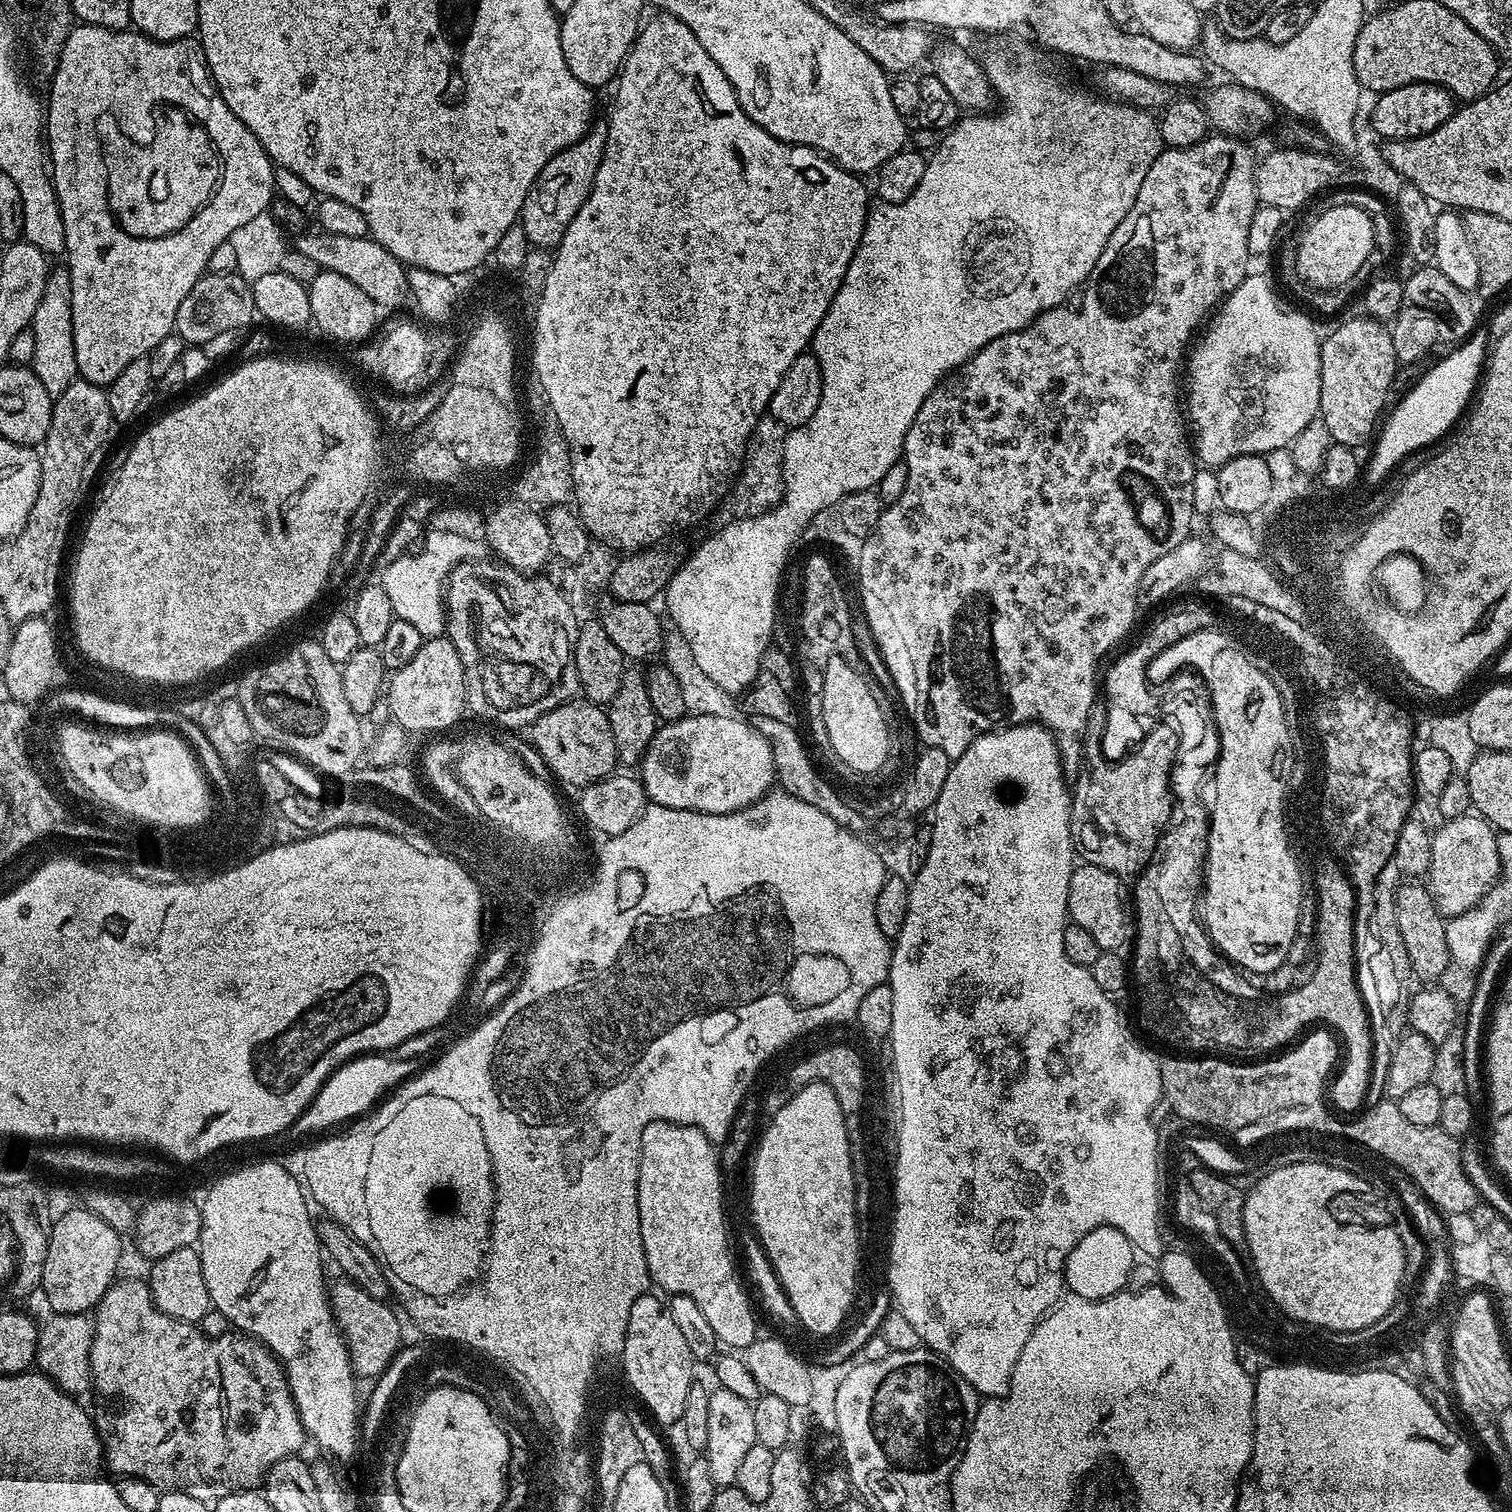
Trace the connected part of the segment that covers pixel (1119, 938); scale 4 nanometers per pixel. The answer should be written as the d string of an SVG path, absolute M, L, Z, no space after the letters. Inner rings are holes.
M1080 862L1072 869L1070 878L1070 894L1068 895L1068 918L1071 923L1082 926L1098 942L1101 952L1119 952L1125 951L1124 947L1131 945L1134 940L1134 913L1133 905L1130 903L1129 889L1124 889L1125 881L1114 873L1099 869L1098 866Z

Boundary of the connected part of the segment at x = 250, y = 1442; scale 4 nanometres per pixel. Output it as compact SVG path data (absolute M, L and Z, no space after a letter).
M117 1279L116 1283L108 1287L100 1303L96 1305L92 1325L90 1366L92 1367L92 1387L95 1395L100 1395L100 1409L94 1412L94 1423L96 1433L100 1435L102 1460L107 1471L116 1472L117 1477L137 1476L163 1491L181 1492L190 1494L190 1498L215 1502L235 1492L259 1489L264 1483L264 1477L274 1466L274 1462L299 1453L301 1451L299 1448L306 1444L306 1433L298 1410L294 1406L294 1398L290 1394L284 1365L273 1356L271 1350L265 1348L260 1341L252 1339L251 1336L237 1334L232 1330L224 1336L207 1336L196 1324L170 1318L156 1305L143 1279Z

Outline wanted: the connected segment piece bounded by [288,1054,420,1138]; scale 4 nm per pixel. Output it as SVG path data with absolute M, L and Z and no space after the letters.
M365 1054L349 1060L329 1076L307 1110L289 1128L289 1137L300 1138L303 1134L324 1130L367 1113L384 1095L414 1076L419 1068L418 1060L398 1060L388 1054Z

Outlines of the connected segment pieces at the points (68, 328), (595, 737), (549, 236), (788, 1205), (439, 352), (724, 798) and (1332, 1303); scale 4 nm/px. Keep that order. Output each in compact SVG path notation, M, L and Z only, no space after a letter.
M53 267L49 271L46 290L42 294L42 302L38 302L38 310L34 310L30 330L34 334L34 358L30 365L32 372L38 378L38 382L46 386L46 390L53 398L58 397L78 376L74 358L72 303L67 267Z
M573 698L558 706L530 725L530 743L545 760L549 773L564 784L573 784L576 790L596 783L615 773L618 757L614 746L614 730L610 730L607 711L599 704L583 698Z
M593 123L581 140L566 146L558 154L554 154L550 162L546 162L546 166L530 186L526 194L526 202L520 211L518 224L524 228L529 245L537 249L552 250L562 242L574 214L582 210L594 186L596 171L606 150L607 137L607 123Z
M811 1084L802 1090L798 1090L788 1097L787 1109L772 1123L772 1132L765 1139L764 1149L760 1151L760 1158L756 1163L757 1180L757 1225L755 1234L760 1240L761 1246L768 1255L769 1260L776 1260L773 1269L778 1278L782 1278L782 1286L786 1286L788 1306L790 1312L800 1312L804 1332L828 1332L836 1328L837 1321L843 1316L845 1308L852 1297L853 1269L859 1254L859 1230L856 1223L856 1190L855 1175L852 1173L851 1146L848 1144L847 1126L844 1121L844 1111L834 1094L834 1090L828 1084Z
M400 314L389 315L392 317L355 349L356 364L366 375L381 380L389 393L414 396L431 389L445 375L453 361L454 346L439 327L396 315Z
M685 714L680 720L661 723L650 746L644 752L644 759L638 765L638 779L644 786L647 799L651 803L670 806L674 810L730 814L749 808L768 795L776 780L776 762L772 747L755 726L747 719L740 719L739 715L708 717Z
M1300 1162L1297 1165L1274 1166L1252 1189L1247 1189L1242 1210L1244 1237L1248 1243L1247 1259L1252 1260L1254 1276L1263 1276L1269 1292L1283 1305L1285 1317L1293 1315L1316 1321L1316 1327L1330 1331L1350 1332L1379 1324L1401 1299L1400 1283L1404 1280L1406 1242L1398 1241L1393 1231L1361 1231L1338 1226L1329 1203L1333 1193L1344 1188L1356 1188L1352 1176L1332 1168L1317 1167Z

